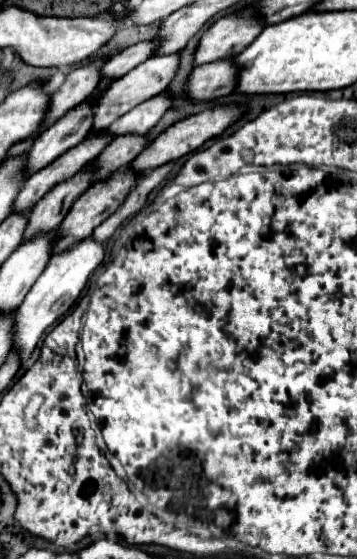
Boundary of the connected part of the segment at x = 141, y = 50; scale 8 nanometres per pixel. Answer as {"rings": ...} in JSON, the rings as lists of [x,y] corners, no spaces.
{"rings":[[[152,38],[152,40],[142,40],[134,46],[124,48],[122,52],[114,54],[102,68],[102,76],[112,76],[112,78],[122,78],[122,74],[128,74],[134,70],[138,64],[146,62],[148,58],[154,56],[154,52],[160,48],[162,40]]]}

